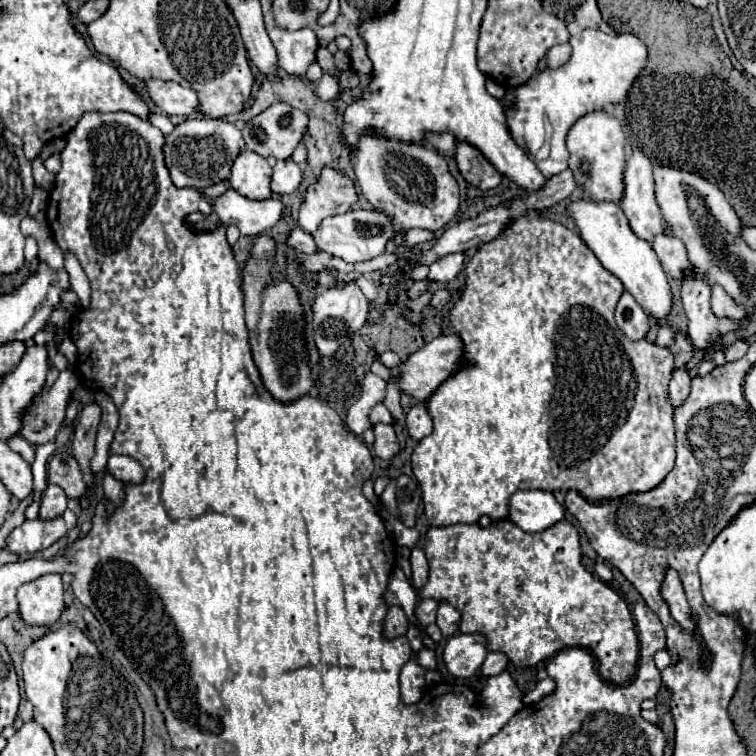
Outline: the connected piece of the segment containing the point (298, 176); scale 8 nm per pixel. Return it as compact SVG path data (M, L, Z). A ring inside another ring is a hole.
M292 159L278 161L272 169L272 179L270 179L270 189L276 195L282 193L294 193L302 181L302 171Z

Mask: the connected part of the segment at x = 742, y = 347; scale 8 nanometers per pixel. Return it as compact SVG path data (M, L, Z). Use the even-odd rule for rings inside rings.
M742 339L742 341L736 341L734 345L730 345L730 347L724 351L724 355L726 355L726 359L728 359L728 361L736 361L736 359L744 357L746 349L748 349L748 345L746 345L746 341Z

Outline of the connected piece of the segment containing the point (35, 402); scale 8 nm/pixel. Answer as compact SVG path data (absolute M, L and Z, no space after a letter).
M62 371L56 383L44 387L32 399L32 405L24 409L22 427L18 435L34 447L56 441L56 435L64 427L66 407L72 391L74 391L74 373Z

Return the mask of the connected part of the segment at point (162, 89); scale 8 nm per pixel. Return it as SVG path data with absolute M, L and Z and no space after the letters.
M148 79L146 85L154 105L160 107L164 113L168 113L168 117L194 115L198 97L192 89L184 89L174 81L160 81L160 79Z

